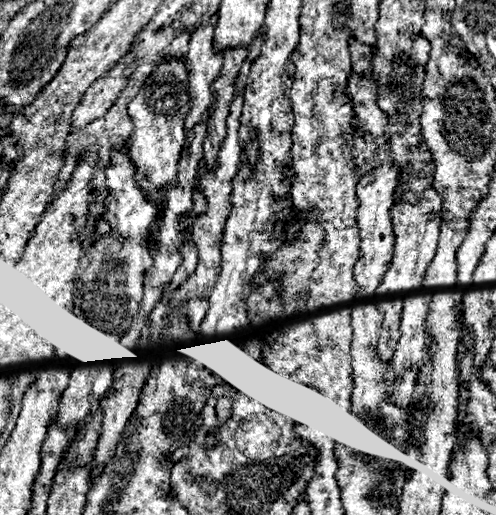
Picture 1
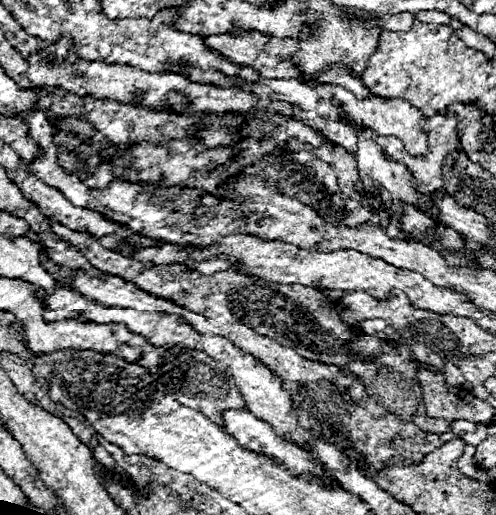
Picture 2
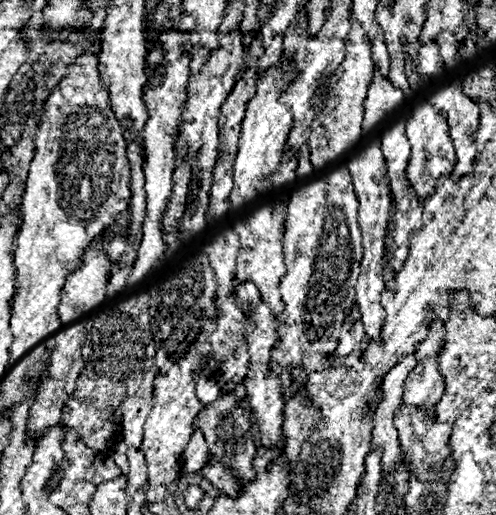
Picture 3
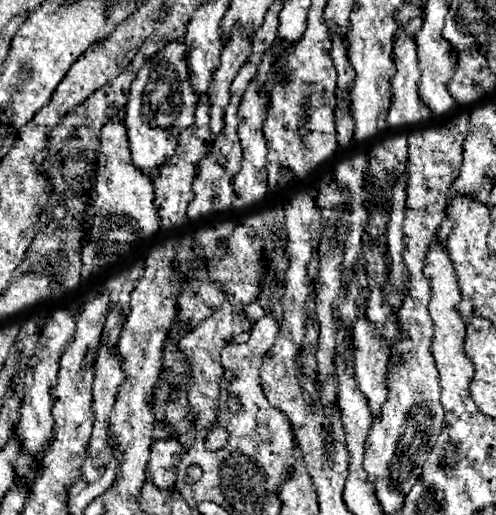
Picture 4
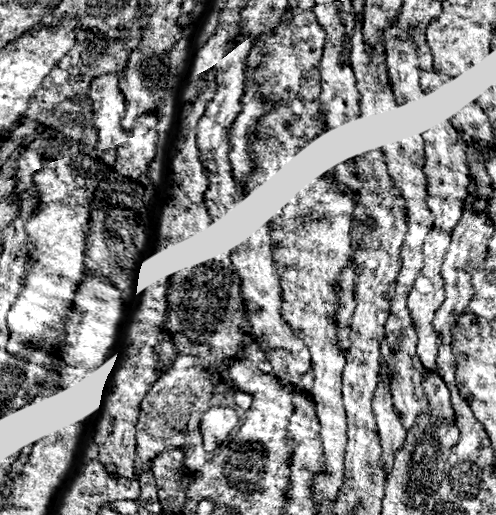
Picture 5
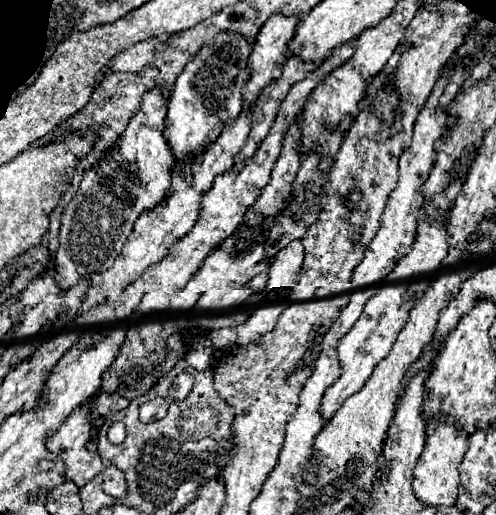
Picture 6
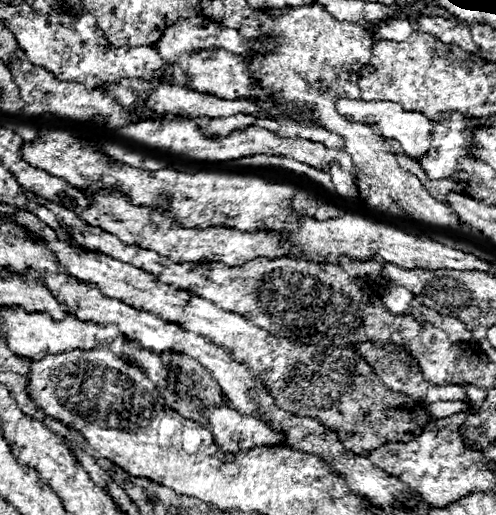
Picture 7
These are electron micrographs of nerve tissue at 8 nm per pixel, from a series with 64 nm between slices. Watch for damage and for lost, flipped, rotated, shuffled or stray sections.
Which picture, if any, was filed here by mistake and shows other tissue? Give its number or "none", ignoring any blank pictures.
none

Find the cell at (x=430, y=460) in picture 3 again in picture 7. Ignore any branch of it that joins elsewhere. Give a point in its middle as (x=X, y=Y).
(x=446, y=145)

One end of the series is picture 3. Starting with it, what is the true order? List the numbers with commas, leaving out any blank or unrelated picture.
3, 7, 2, 5, 4, 6, 1

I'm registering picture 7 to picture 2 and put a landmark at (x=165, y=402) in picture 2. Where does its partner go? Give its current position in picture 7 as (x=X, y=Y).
(x=163, y=416)

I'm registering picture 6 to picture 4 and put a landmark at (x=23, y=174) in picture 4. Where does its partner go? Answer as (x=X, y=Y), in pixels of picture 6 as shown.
(x=63, y=74)

